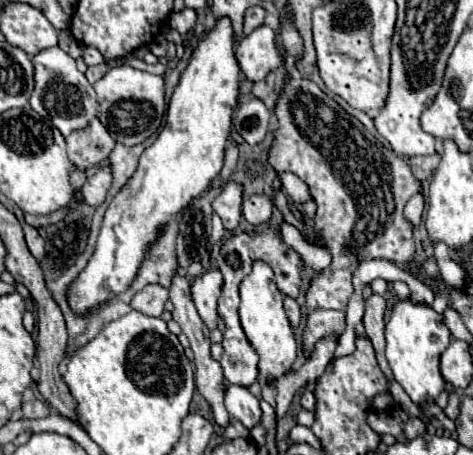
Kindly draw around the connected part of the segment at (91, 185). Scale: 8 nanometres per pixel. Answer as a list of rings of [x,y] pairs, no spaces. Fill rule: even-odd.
[[[103,166],[99,168],[95,174],[91,174],[83,186],[83,198],[87,204],[91,206],[101,206],[105,202],[107,190],[113,182],[113,174],[111,174],[111,166]]]

